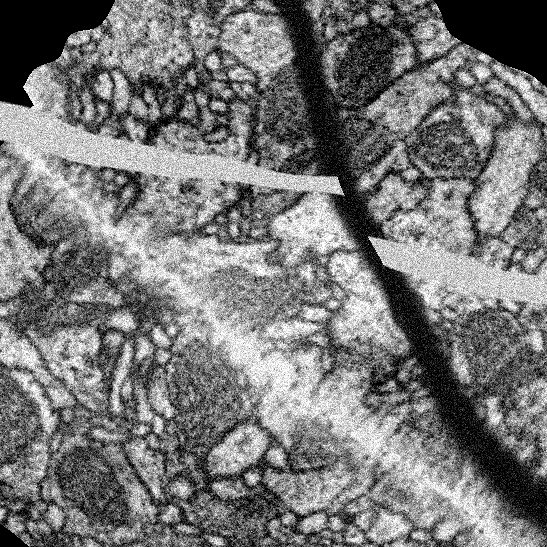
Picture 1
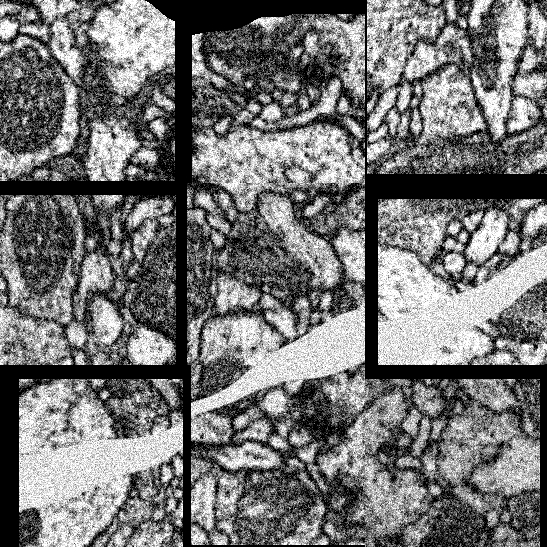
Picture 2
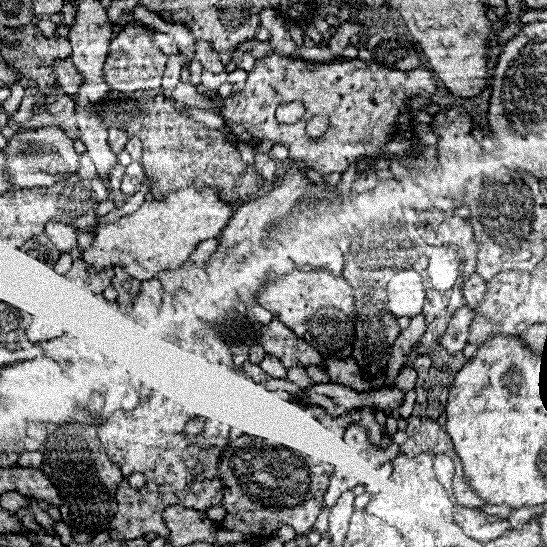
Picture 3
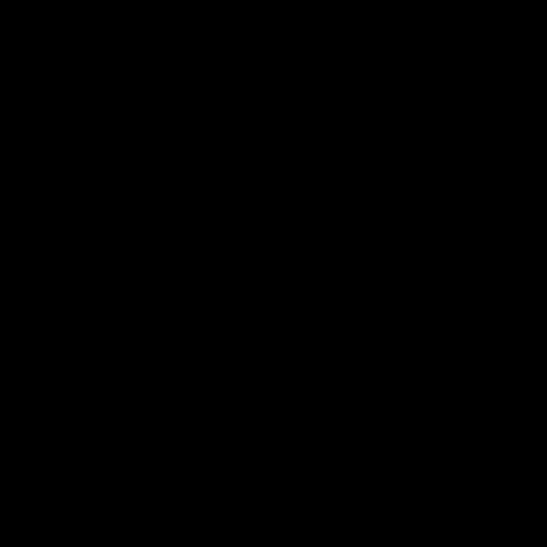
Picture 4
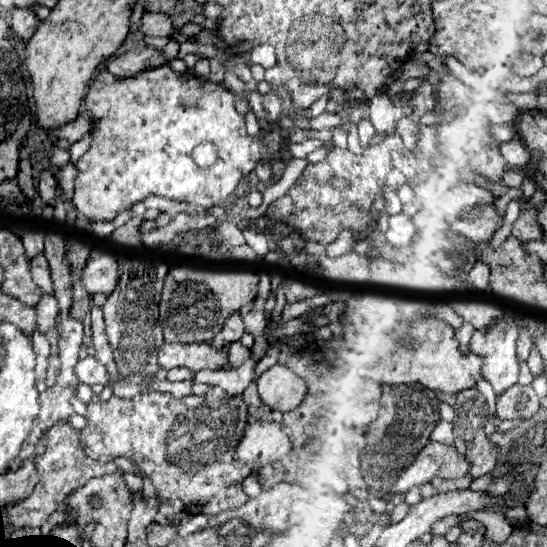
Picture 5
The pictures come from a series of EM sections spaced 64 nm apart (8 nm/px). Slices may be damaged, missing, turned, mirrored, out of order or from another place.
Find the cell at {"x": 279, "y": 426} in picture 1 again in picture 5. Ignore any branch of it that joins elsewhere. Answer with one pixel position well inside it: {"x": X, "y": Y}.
{"x": 196, "y": 300}

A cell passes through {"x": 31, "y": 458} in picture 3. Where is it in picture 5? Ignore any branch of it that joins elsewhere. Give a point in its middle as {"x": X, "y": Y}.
{"x": 443, "y": 434}

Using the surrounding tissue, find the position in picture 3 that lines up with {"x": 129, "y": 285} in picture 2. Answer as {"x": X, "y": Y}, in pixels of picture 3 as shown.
{"x": 421, "y": 236}

